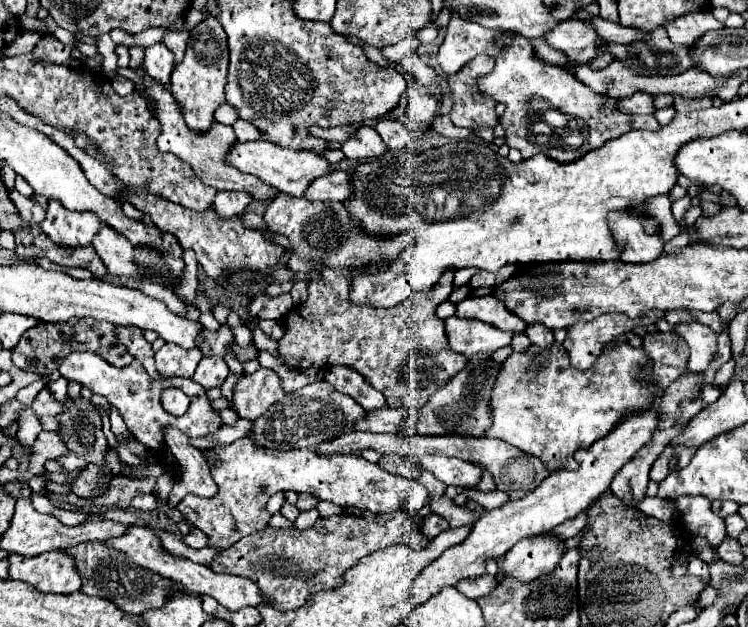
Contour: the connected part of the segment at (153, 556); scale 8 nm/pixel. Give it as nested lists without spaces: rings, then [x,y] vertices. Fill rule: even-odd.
[[[128,526],[126,532],[118,538],[110,538],[110,540],[102,540],[102,544],[114,548],[114,550],[120,550],[124,554],[128,554],[128,558],[142,566],[142,568],[148,568],[156,574],[160,574],[162,578],[170,578],[178,584],[182,584],[186,590],[190,590],[192,594],[208,594],[212,598],[216,598],[224,608],[228,610],[240,610],[244,606],[258,606],[258,604],[264,604],[264,598],[260,596],[258,592],[258,586],[246,578],[240,578],[240,576],[230,576],[230,574],[216,574],[212,572],[208,566],[202,566],[202,564],[194,564],[192,560],[184,558],[184,556],[176,556],[176,554],[170,554],[164,546],[162,546],[162,540],[154,534],[152,528],[146,528],[146,526]]]

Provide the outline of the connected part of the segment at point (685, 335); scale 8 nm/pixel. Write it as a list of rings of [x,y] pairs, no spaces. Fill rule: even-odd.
[[[682,322],[674,326],[672,332],[688,346],[688,370],[704,370],[704,366],[708,366],[708,358],[712,358],[712,350],[716,348],[716,332],[700,322]]]

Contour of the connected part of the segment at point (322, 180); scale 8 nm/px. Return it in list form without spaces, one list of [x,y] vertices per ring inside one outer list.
[[[332,172],[332,174],[324,174],[320,178],[316,178],[312,182],[312,186],[308,186],[308,190],[304,192],[304,198],[316,202],[344,202],[350,196],[350,176],[348,172]]]

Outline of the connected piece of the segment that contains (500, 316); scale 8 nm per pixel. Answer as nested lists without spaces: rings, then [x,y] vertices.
[[[482,296],[482,298],[466,298],[456,304],[456,316],[460,318],[474,318],[480,322],[488,322],[490,326],[496,326],[504,332],[524,332],[526,322],[520,322],[516,314],[508,314],[500,302],[492,296]]]

